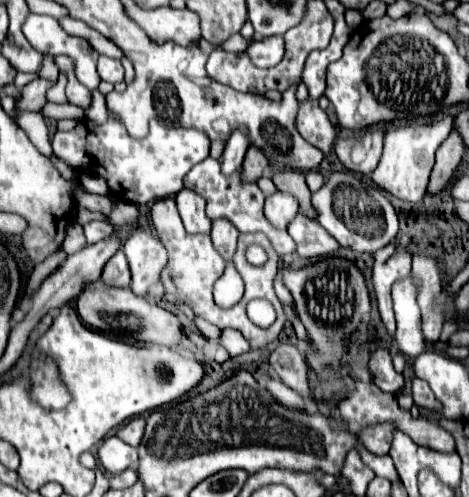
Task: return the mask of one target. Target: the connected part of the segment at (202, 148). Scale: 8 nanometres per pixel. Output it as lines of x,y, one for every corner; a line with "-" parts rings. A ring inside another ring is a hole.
110,116
102,126
84,118
72,132
56,132
52,148
58,158
66,160
78,172
96,172
102,176
116,198
140,206
180,192
182,178
200,160
206,160
210,152
208,136
204,136
200,130
186,130
180,126
170,126
162,120
152,120
150,134
136,140
126,132
124,124
116,116

